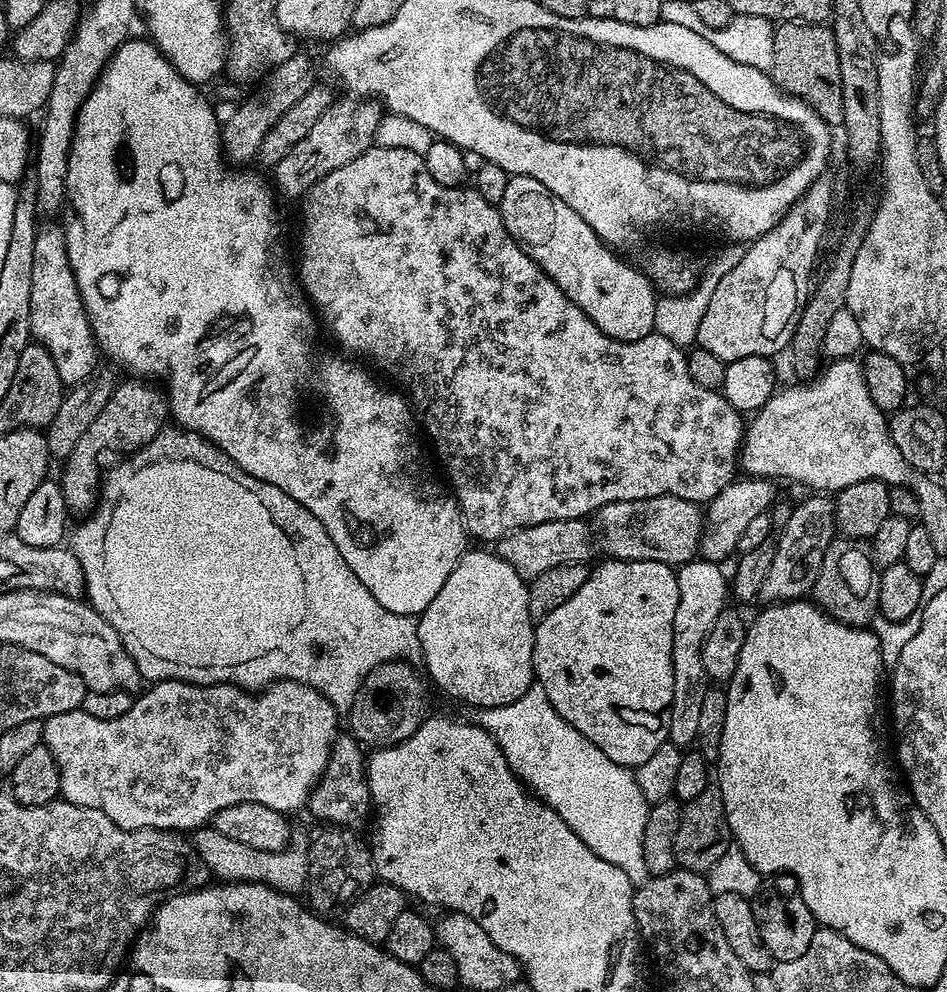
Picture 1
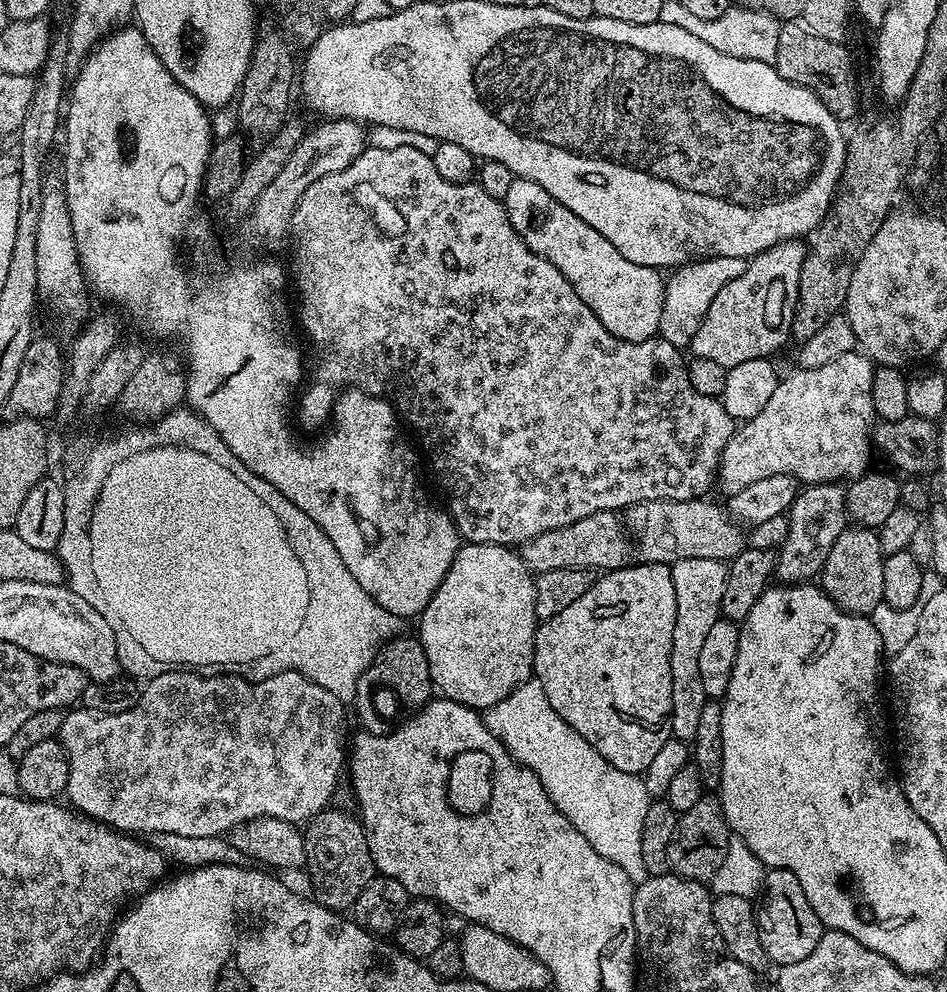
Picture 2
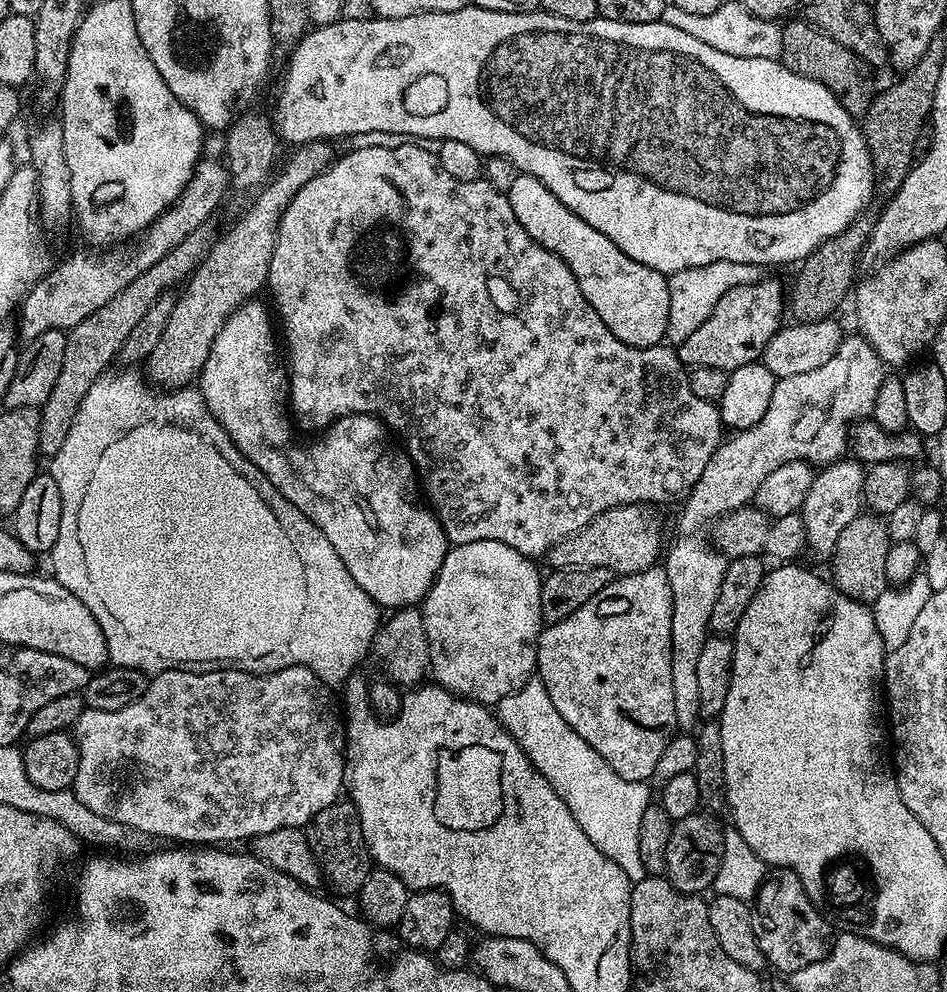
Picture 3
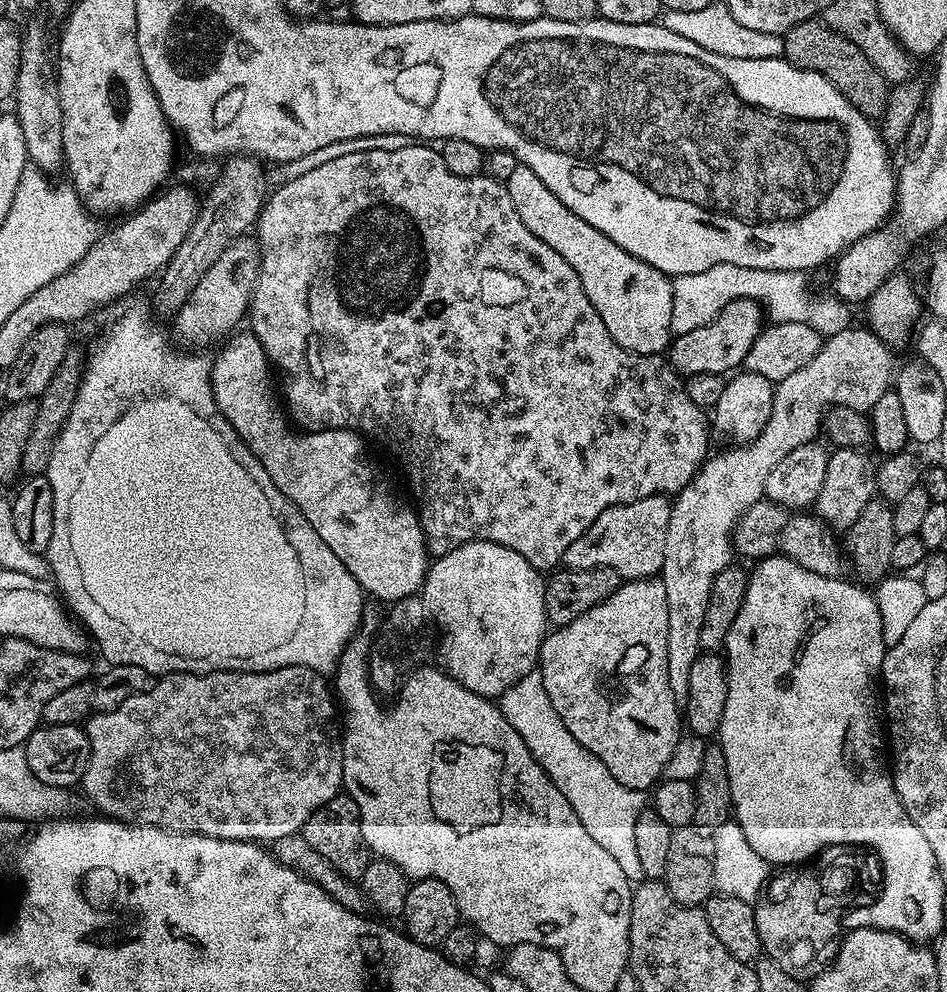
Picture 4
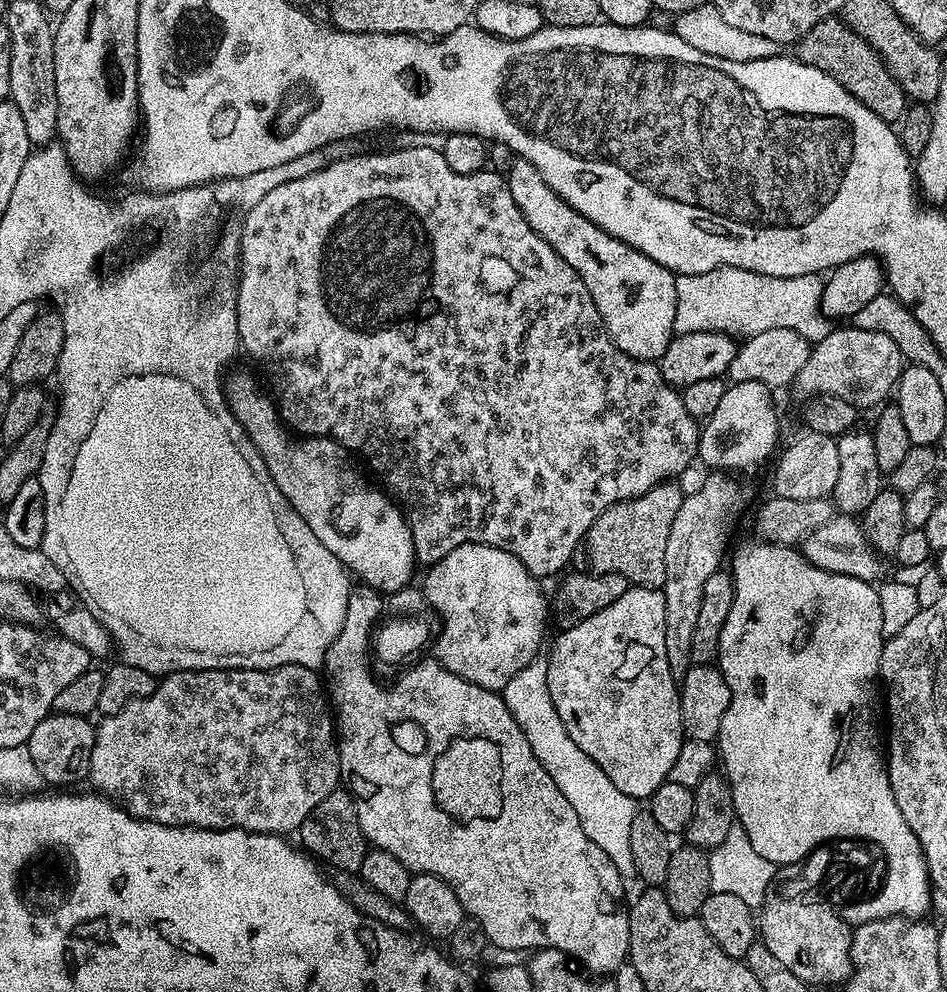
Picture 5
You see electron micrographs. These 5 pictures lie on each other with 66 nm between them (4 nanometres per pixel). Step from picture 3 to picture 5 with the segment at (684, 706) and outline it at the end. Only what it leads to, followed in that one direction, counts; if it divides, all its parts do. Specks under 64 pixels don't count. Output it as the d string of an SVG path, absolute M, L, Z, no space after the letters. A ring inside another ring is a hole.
M836 326L828 331L826 338L812 344L810 358L806 358L806 366L802 366L794 384L808 392L809 397L837 396L849 400L857 410L875 409L893 395L905 367L906 357L898 350L894 338L885 332ZM712 474L708 481L705 482L704 485L701 486L697 492L689 491L687 495L684 497L684 501L682 502L682 506L678 506L678 514L674 514L674 526L670 526L670 538L666 541L666 582L663 586L663 594L666 598L666 658L670 662L670 670L674 674L674 678L677 682L683 681L684 675L686 674L686 670L691 668L693 665L692 655L690 654L690 642L692 641L692 635L694 634L694 626L698 623L698 609L702 606L702 586L704 583L708 581L710 578L710 574L714 574L715 572L721 571L723 562L726 560L726 552L724 556L724 547L728 544L728 532L727 528L731 526L732 523L736 520L736 515L740 512L740 507L744 504L744 492L739 488L736 484L731 484L730 481L727 480L727 475L724 474Z

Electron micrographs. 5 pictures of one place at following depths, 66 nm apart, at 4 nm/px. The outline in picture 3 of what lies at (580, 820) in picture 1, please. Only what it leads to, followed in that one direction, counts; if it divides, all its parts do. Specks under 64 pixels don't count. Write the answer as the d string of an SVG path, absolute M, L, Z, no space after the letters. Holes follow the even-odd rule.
M538 678L528 680L514 694L502 698L500 703L495 705L494 715L501 726L518 742L518 746L522 746L522 750L544 775L546 782L554 786L558 798L566 802L570 814L574 814L586 838L590 838L590 842L594 842L594 846L598 846L598 850L602 850L606 858L616 863L629 880L643 880L646 873L642 866L642 854L638 854L638 826L642 826L642 814L646 814L650 803L649 785L643 780L630 782L614 774L614 770L610 770L610 762L606 762L606 758L602 758L602 754L598 754L598 750L594 750L594 746L590 746L586 738L579 736L566 722L566 718L558 714L558 710L554 710L554 702L550 702L550 694L546 694L546 686Z

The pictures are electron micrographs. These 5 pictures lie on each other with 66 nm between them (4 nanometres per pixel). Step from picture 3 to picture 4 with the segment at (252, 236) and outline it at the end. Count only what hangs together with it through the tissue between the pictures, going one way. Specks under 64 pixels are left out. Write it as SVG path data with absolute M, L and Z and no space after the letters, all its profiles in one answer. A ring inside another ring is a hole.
M239 238L228 244L174 315L171 335L174 340L176 335L175 343L180 346L200 346L196 344L204 344L207 340L216 340L224 335L227 337L233 331L231 328L247 317L248 303L252 301L259 269L260 250L255 239Z

